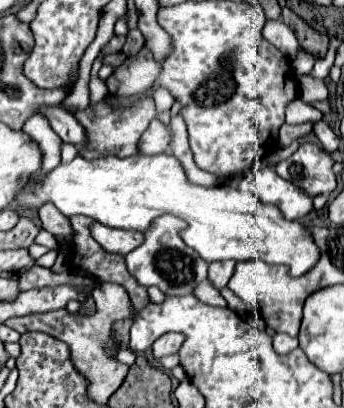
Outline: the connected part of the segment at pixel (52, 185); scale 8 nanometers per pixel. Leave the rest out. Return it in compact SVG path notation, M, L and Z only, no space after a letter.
M156 154L156 156L132 156L132 158L116 158L106 156L94 162L76 156L70 164L56 166L42 184L34 186L34 178L24 186L24 190L16 196L24 208L40 208L44 202L54 202L56 208L64 216L88 216L108 228L146 232L152 226L152 220L164 214L172 214L182 218L188 226L180 232L182 240L194 248L206 262L220 260L262 260L266 264L284 264L290 268L292 276L302 276L312 268L318 258L318 246L312 242L306 228L298 222L286 220L280 210L272 204L260 202L254 194L242 192L232 186L196 186L188 182L182 164L172 154Z

